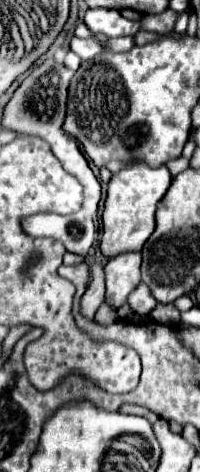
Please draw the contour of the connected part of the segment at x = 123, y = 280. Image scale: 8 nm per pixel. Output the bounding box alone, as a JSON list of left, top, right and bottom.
[105,252,141,308]

